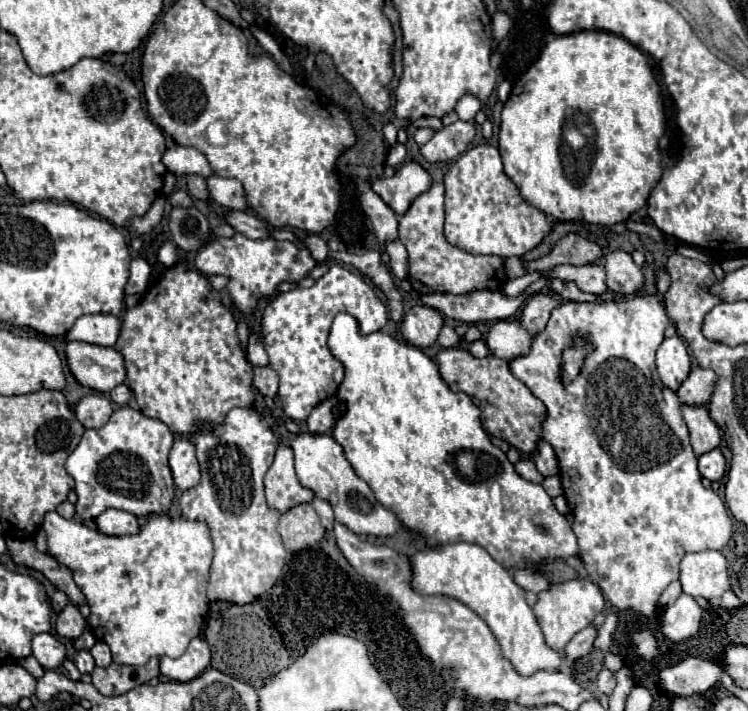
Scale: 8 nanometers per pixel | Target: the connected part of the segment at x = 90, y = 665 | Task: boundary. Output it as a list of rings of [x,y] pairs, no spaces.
[[[77,652],[73,662],[75,662],[75,666],[79,668],[81,674],[91,674],[91,670],[95,668],[95,660],[91,658],[89,652]]]

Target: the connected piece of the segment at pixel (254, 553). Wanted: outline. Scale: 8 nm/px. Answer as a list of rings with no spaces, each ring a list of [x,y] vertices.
[[[233,408],[223,426],[197,432],[193,442],[201,464],[201,484],[183,492],[181,516],[203,520],[211,528],[215,556],[207,596],[213,602],[251,604],[273,588],[285,566],[287,550],[277,532],[281,514],[267,504],[263,490],[263,478],[273,464],[279,436],[265,412]]]

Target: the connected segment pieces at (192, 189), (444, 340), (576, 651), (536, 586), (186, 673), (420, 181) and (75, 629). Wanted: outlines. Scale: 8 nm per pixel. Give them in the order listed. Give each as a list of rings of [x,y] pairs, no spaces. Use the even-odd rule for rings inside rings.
[[[191,174],[187,176],[187,186],[189,186],[189,194],[195,200],[207,200],[209,198],[209,190],[207,190],[207,180],[203,176]]]
[[[443,326],[443,330],[439,332],[439,340],[437,340],[443,348],[455,348],[455,346],[459,346],[459,342],[461,342],[461,338],[457,336],[457,332],[455,332],[455,328],[453,326]]]
[[[589,624],[587,628],[583,628],[581,632],[577,632],[571,642],[565,646],[565,656],[567,660],[577,660],[581,656],[587,656],[593,650],[593,642],[597,638],[597,628],[593,624]]]
[[[516,568],[513,570],[512,574],[517,585],[525,591],[532,591],[538,594],[543,590],[547,590],[550,586],[549,581],[538,572],[531,572]]]
[[[193,638],[189,648],[179,658],[163,656],[159,670],[165,678],[175,682],[189,682],[211,666],[211,650],[203,638]]]
[[[417,162],[403,164],[395,176],[379,178],[371,184],[373,192],[397,214],[405,214],[411,202],[431,186],[431,176]]]
[[[69,604],[57,616],[55,628],[57,628],[59,636],[69,638],[69,640],[77,640],[83,634],[83,630],[85,630],[85,618],[79,614],[79,610],[77,610],[75,604]]]

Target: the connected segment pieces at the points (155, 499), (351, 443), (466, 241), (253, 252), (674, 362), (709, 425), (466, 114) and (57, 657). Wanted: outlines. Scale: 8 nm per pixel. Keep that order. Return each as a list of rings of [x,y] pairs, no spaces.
[[[131,406],[117,408],[103,428],[85,430],[79,446],[65,462],[67,472],[75,480],[77,514],[83,520],[95,520],[107,508],[119,508],[135,516],[167,512],[175,496],[169,468],[173,440],[171,430],[163,422],[147,418]]]
[[[339,312],[335,314],[333,318],[333,324],[331,324],[331,330],[329,330],[329,350],[331,354],[343,364],[345,368],[345,378],[343,382],[339,384],[339,390],[337,390],[337,398],[343,400],[347,404],[347,412],[335,422],[335,428],[333,428],[333,438],[341,444],[343,452],[345,452],[345,458],[349,460],[351,468],[357,472],[357,476],[361,476],[375,492],[375,496],[379,498],[379,502],[383,506],[387,506],[389,510],[393,510],[399,520],[403,520],[403,524],[411,530],[415,530],[417,534],[423,534],[427,538],[427,544],[429,546],[439,546],[439,544],[447,544],[447,542],[469,542],[469,544],[479,544],[483,546],[497,562],[501,562],[505,568],[511,568],[511,566],[519,566],[523,568],[523,560],[529,558],[533,562],[541,562],[545,558],[569,558],[569,556],[575,556],[577,554],[577,538],[571,530],[571,524],[567,522],[567,518],[563,514],[557,512],[557,508],[553,506],[551,502],[551,496],[543,490],[541,484],[533,484],[525,478],[521,478],[515,470],[513,470],[513,464],[507,460],[507,456],[495,448],[491,442],[489,442],[489,434],[481,428],[481,420],[479,420],[479,408],[471,402],[471,398],[463,392],[463,394],[455,394],[447,384],[445,380],[441,378],[439,374],[439,368],[437,364],[421,350],[421,348],[415,348],[411,344],[405,344],[405,342],[399,342],[395,338],[391,338],[389,334],[377,330],[377,332],[371,332],[371,334],[363,334],[361,332],[361,326],[359,322],[347,314],[347,312]]]
[[[493,146],[467,150],[445,174],[445,238],[465,252],[523,256],[539,246],[553,226],[553,220],[519,196],[503,172],[499,150]]]
[[[235,234],[233,238],[217,238],[211,244],[203,246],[203,250],[199,250],[195,256],[195,268],[201,274],[229,276],[227,294],[233,304],[245,314],[251,314],[255,310],[261,296],[275,296],[279,282],[299,282],[315,264],[317,262],[311,258],[311,254],[307,250],[299,250],[293,242],[281,242],[275,238],[251,240],[243,234]]]
[[[681,336],[665,338],[657,350],[657,372],[661,382],[677,392],[681,382],[687,378],[691,370],[691,356]]]
[[[683,406],[683,420],[689,428],[691,446],[695,456],[701,456],[705,452],[711,452],[721,442],[721,432],[713,418],[709,416],[709,410],[705,406]]]
[[[467,94],[467,96],[463,96],[463,98],[459,100],[459,104],[457,104],[455,112],[457,112],[457,116],[459,116],[461,120],[465,120],[465,122],[473,122],[475,114],[479,112],[479,108],[481,108],[479,100],[477,100],[475,96]]]
[[[35,634],[33,638],[33,656],[39,660],[39,664],[47,670],[53,670],[61,666],[65,658],[65,646],[51,634]]]

